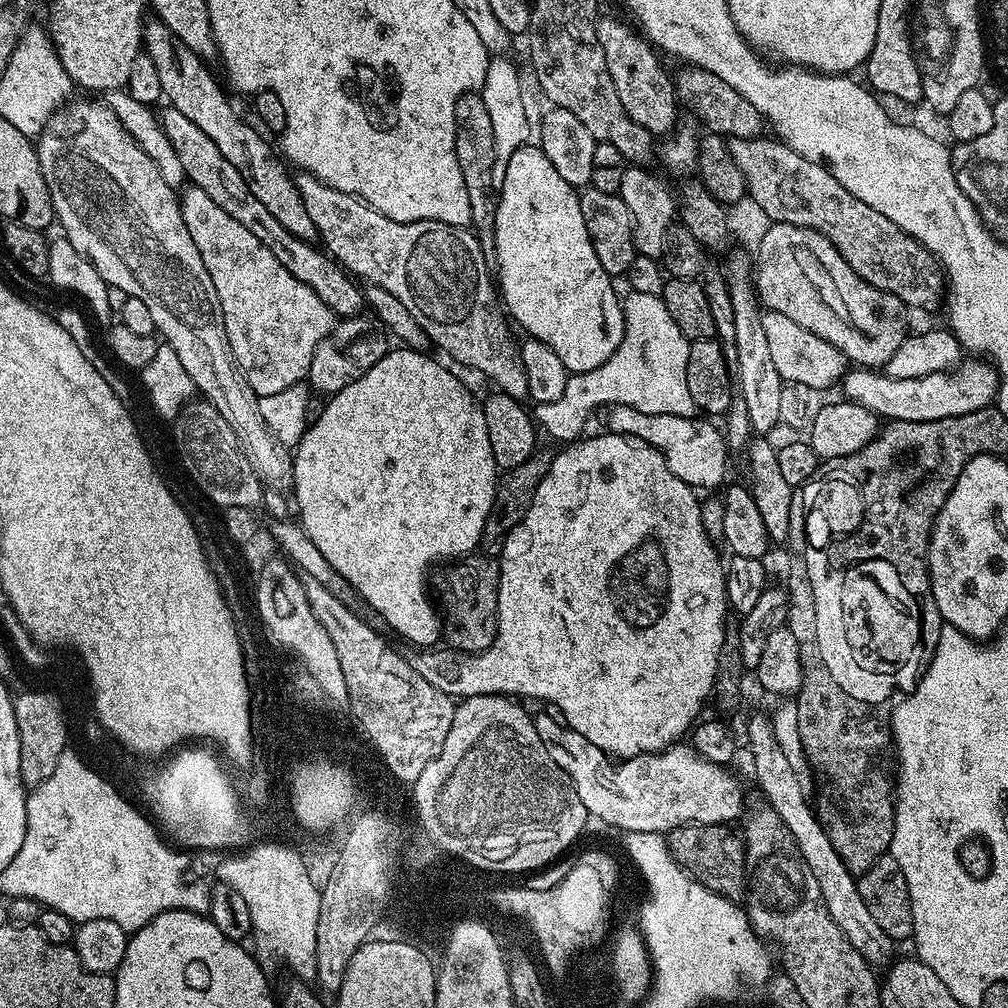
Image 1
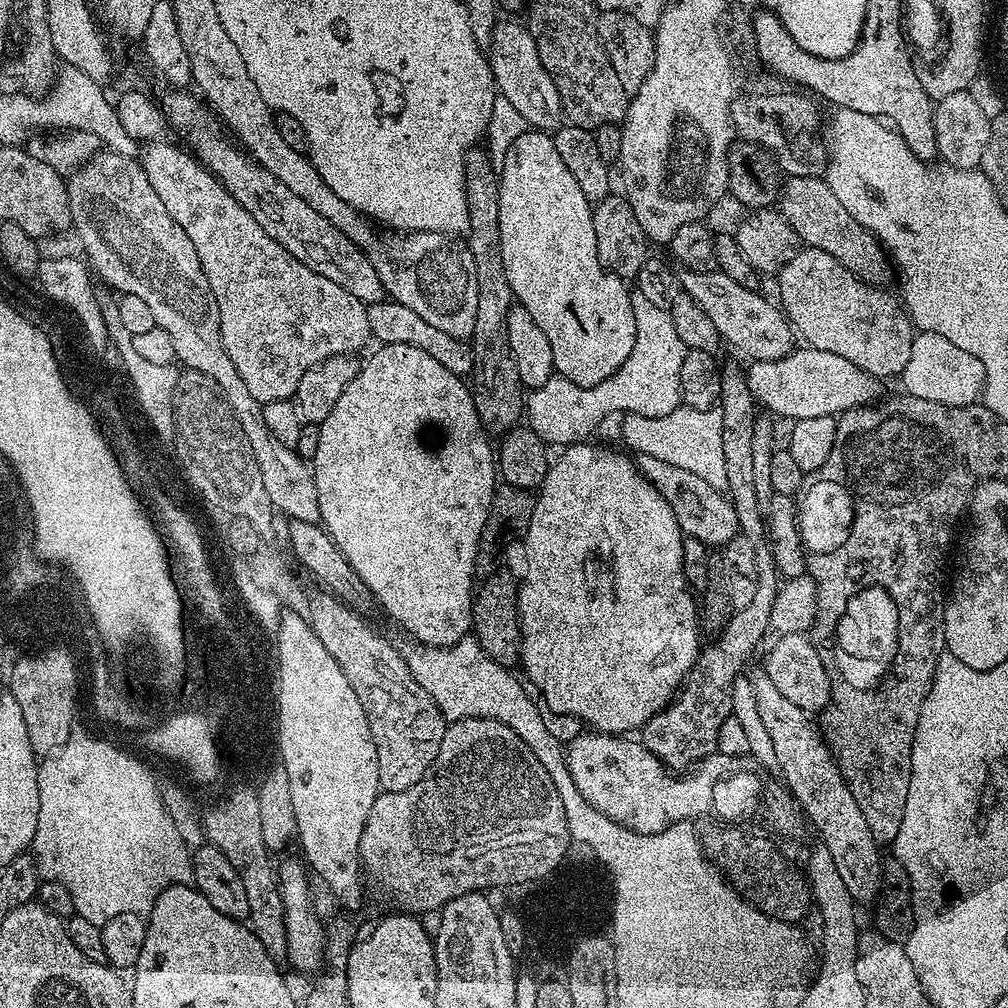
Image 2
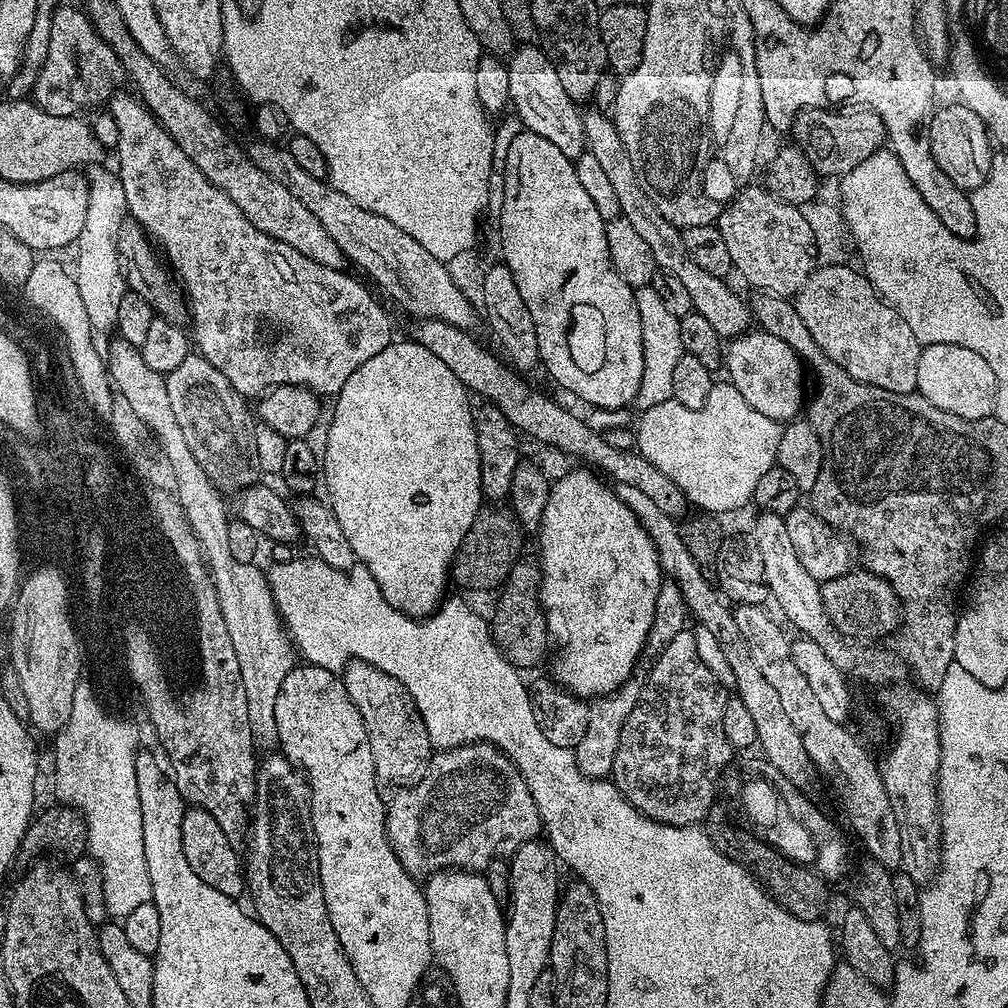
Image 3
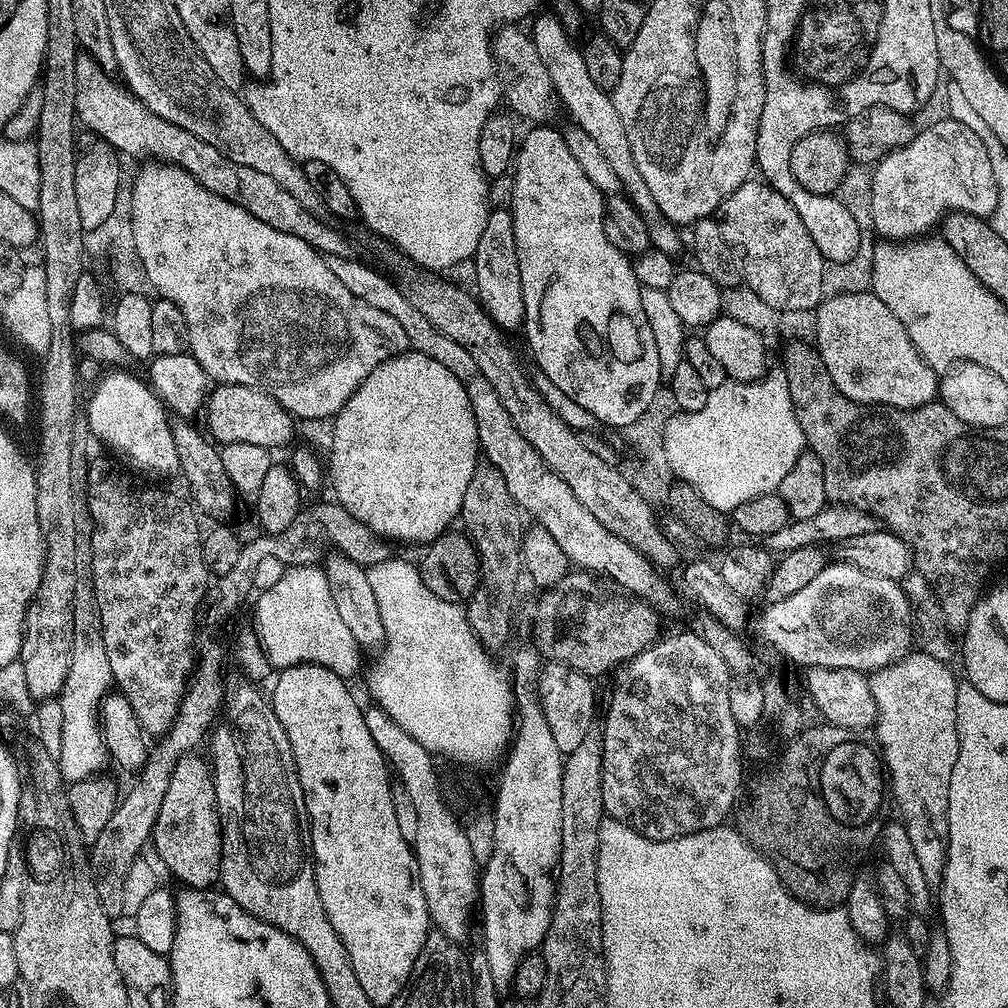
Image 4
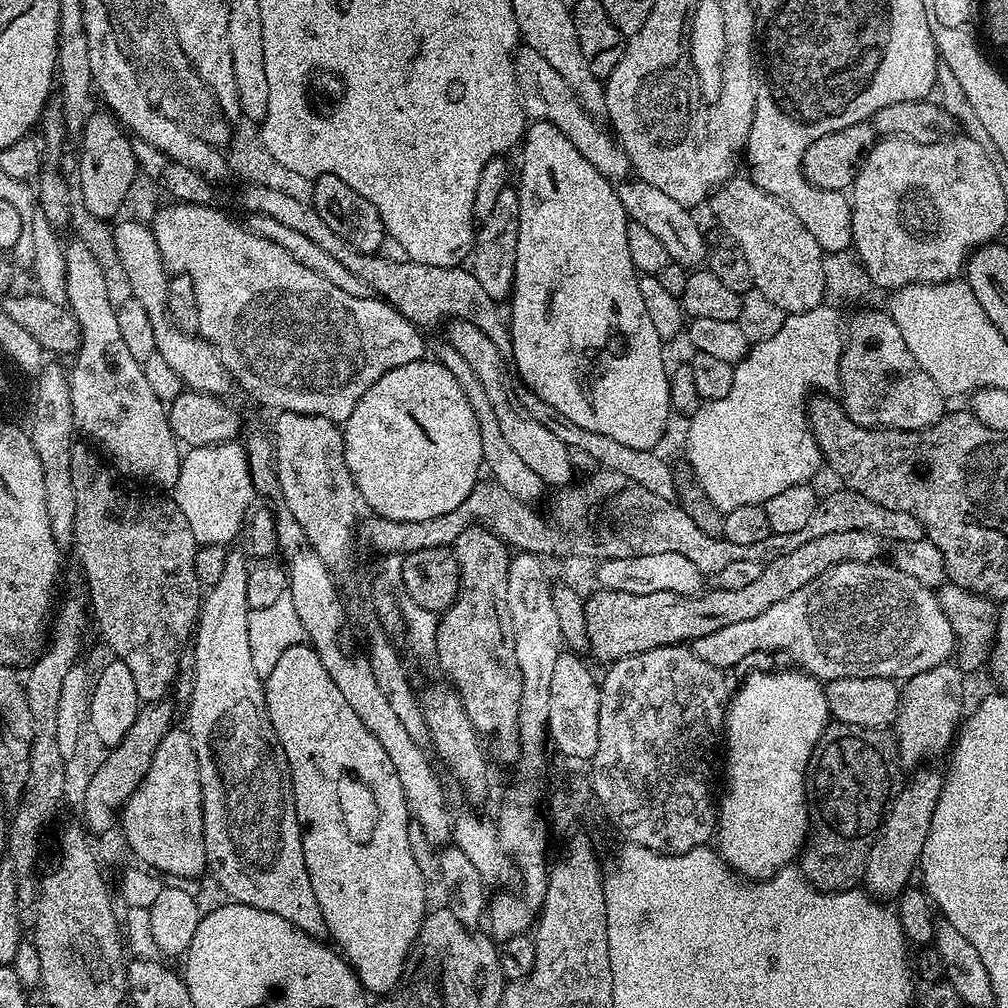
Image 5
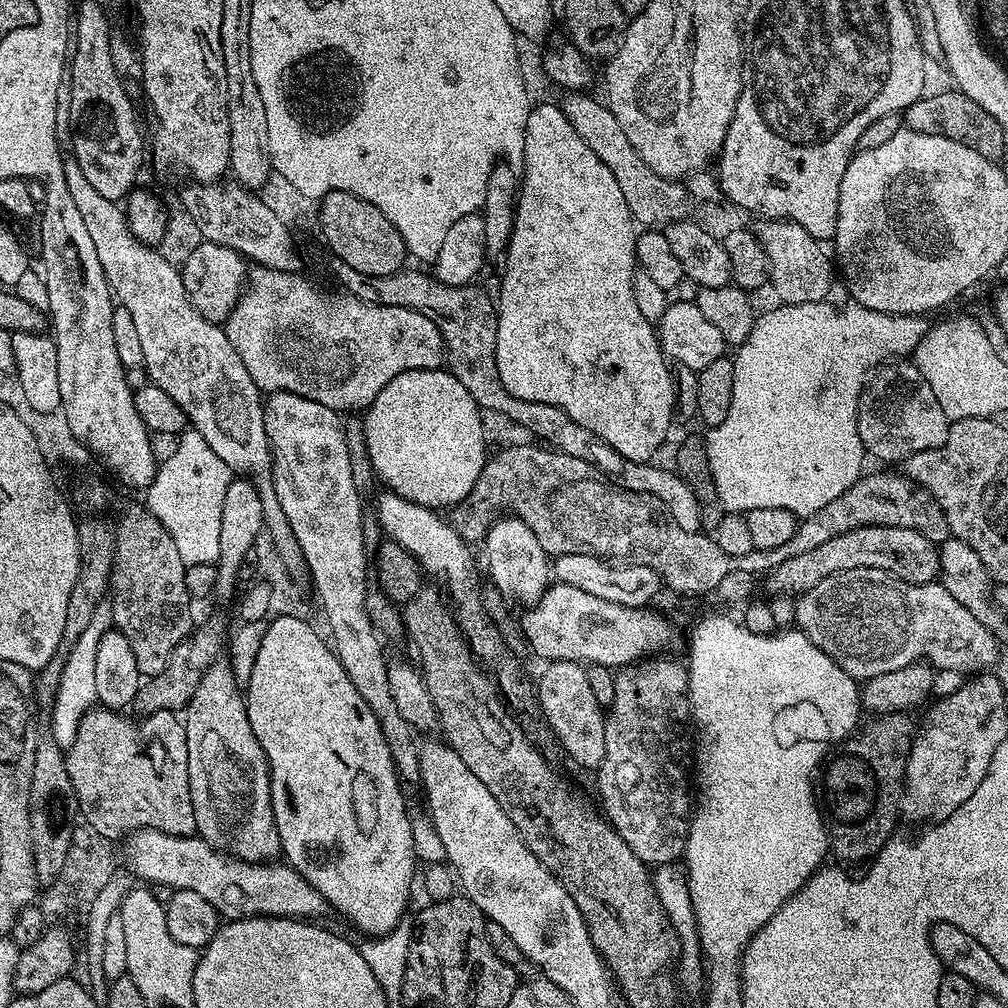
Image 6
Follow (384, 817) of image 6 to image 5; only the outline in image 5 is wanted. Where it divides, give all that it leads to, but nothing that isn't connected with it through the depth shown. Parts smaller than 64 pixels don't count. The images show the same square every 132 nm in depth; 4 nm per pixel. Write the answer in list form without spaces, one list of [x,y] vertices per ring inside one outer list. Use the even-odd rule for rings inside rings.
[[[301,642],[290,646],[290,650],[286,650],[286,654],[282,654],[282,658],[278,658],[278,666],[274,666],[274,670],[270,670],[270,674],[264,680],[264,697],[268,707],[268,717],[278,734],[278,742],[282,742],[282,750],[288,759],[288,769],[292,775],[292,793],[296,803],[298,822],[302,829],[300,837],[306,858],[306,870],[310,874],[310,886],[314,886],[314,898],[318,898],[318,906],[322,906],[322,918],[328,927],[327,935],[332,936],[331,943],[339,949],[350,967],[356,971],[356,976],[360,979],[365,993],[384,992],[380,994],[388,994],[388,991],[391,993],[405,977],[404,964],[412,952],[412,943],[416,941],[416,935],[424,921],[426,909],[429,907],[429,905],[427,906],[428,896],[424,893],[426,879],[421,870],[418,870],[413,855],[410,854],[407,833],[410,821],[408,799],[402,790],[402,782],[398,782],[394,762],[390,762],[390,754],[386,754],[386,750],[382,750],[382,742],[378,742],[378,738],[374,738],[374,734],[370,734],[370,730],[366,730],[366,726],[362,726],[362,718],[358,718],[358,714],[354,714],[354,709],[347,704],[346,698],[342,698],[338,686],[334,686],[330,674],[326,674],[326,666],[322,666],[318,654],[307,643]]]

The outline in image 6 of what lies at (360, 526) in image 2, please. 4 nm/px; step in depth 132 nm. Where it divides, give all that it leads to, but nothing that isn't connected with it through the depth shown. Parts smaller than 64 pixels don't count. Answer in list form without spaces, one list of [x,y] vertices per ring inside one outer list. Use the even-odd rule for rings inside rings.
[[[439,367],[427,368],[426,370],[406,370],[402,374],[398,374],[398,378],[386,382],[386,386],[382,386],[382,390],[372,399],[372,403],[368,405],[362,416],[365,430],[365,446],[368,451],[371,471],[374,476],[377,476],[384,483],[383,487],[387,491],[406,498],[412,504],[433,510],[455,509],[468,497],[470,490],[474,490],[474,482],[478,482],[478,474],[482,474],[484,469],[486,459],[486,451],[484,452],[484,420],[480,415],[482,415],[480,405],[474,402],[470,390],[466,390],[466,386],[462,386],[462,382],[458,382],[458,378],[453,376],[451,371]]]

